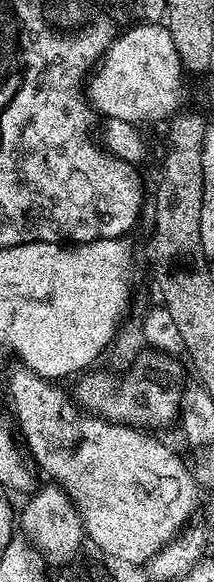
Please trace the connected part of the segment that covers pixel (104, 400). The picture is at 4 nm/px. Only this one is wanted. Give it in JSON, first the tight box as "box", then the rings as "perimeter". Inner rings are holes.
{"box":[76,353,180,432],"perimeter":[[[163,353],[147,354],[149,354],[147,358],[139,357],[126,370],[128,372],[122,379],[113,378],[112,375],[98,369],[83,373],[77,379],[79,380],[78,396],[76,395],[78,406],[110,422],[145,428],[150,432],[162,432],[158,430],[164,429],[165,426],[175,425],[179,421],[180,390],[178,386],[176,388],[169,382],[169,378],[170,374],[178,370],[177,364],[174,363],[177,361]]]}

